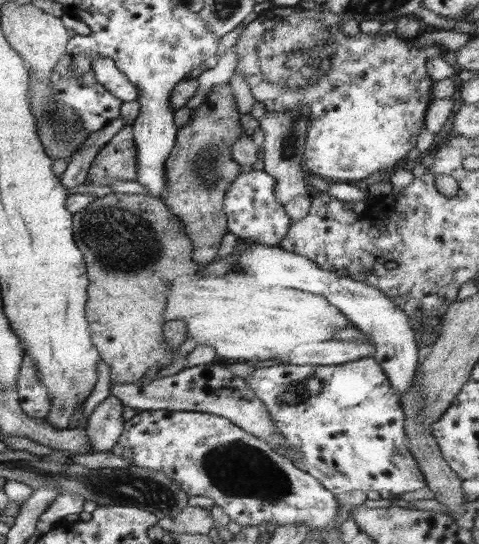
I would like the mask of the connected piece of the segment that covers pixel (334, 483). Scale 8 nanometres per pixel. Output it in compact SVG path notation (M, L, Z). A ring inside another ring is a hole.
M372 355L343 365L279 364L257 368L244 381L269 411L276 433L286 440L284 445L302 456L299 466L302 471L317 478L336 497L361 490L376 491L382 499L394 500L426 485L424 475L408 451L399 391L391 387L387 374Z

